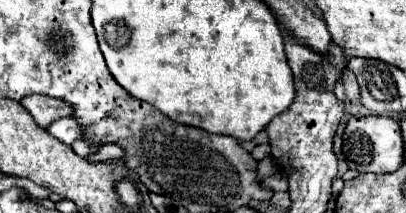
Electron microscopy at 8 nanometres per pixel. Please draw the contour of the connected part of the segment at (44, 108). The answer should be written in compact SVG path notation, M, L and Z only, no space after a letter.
M26 96L20 100L20 104L26 108L26 112L30 112L30 116L34 118L34 122L42 128L46 128L50 122L70 116L72 110L66 102L62 100L54 100L48 96Z

